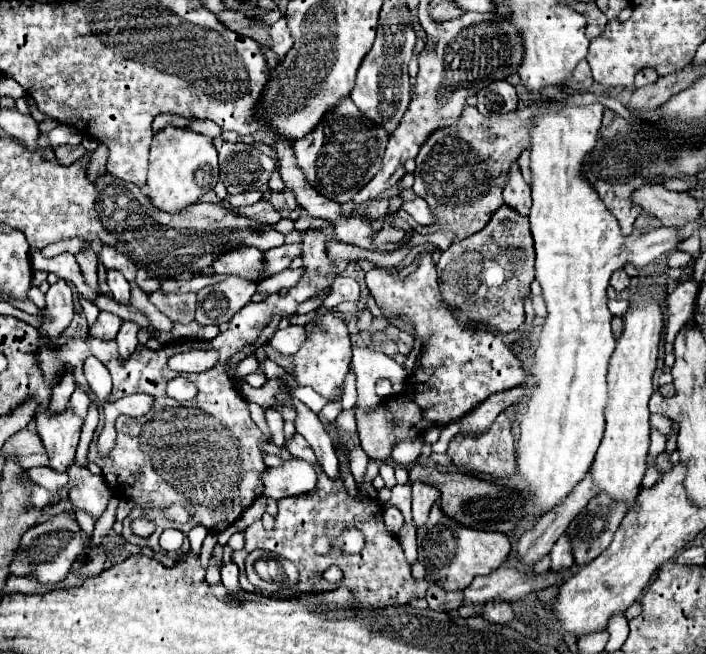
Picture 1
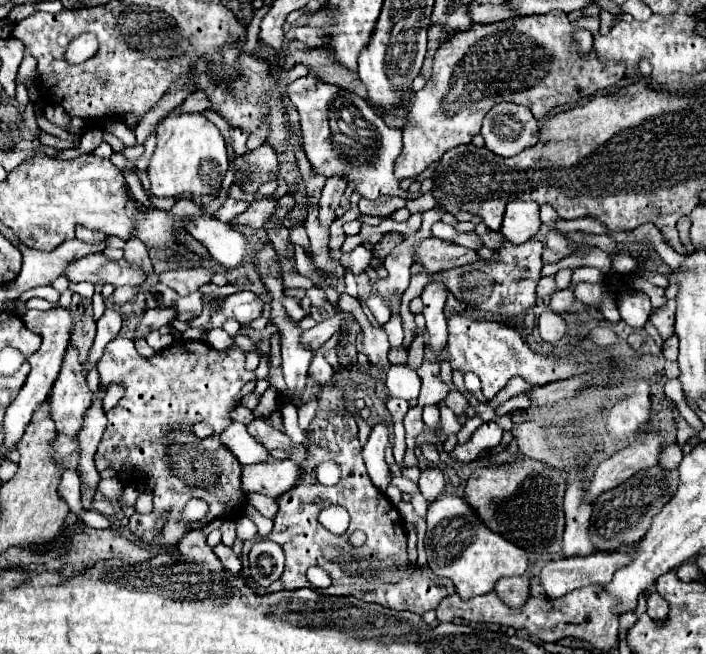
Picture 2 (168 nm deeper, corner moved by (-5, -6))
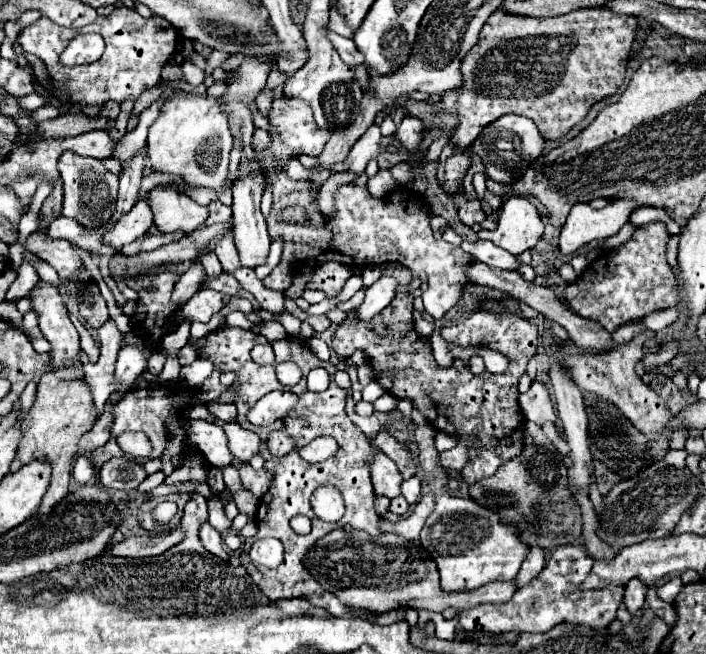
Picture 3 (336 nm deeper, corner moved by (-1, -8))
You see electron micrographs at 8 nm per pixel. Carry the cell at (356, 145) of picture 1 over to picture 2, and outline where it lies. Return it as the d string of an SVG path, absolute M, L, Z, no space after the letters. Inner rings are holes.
M312 74L292 82L288 94L300 114L304 150L316 174L326 178L340 176L348 184L354 184L354 192L368 200L380 194L412 198L412 194L404 192L398 182L394 182L392 174L392 162L402 150L402 130L386 126L364 98L334 84L326 84Z

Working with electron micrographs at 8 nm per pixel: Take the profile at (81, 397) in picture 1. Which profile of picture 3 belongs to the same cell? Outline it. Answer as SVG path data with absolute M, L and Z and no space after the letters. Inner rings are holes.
M70 316L72 324L76 326L76 330L79 334L80 339L80 348L88 354L88 358L94 362L94 360L98 360L98 356L100 356L100 344L92 338L92 334L84 328L84 324L76 318L76 316Z

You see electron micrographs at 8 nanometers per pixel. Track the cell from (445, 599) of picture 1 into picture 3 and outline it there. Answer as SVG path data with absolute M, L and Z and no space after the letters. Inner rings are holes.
M584 546L556 548L546 568L524 588L520 588L506 604L482 604L460 614L460 624L468 632L502 634L502 632L548 632L560 622L586 624L592 628L606 628L614 618L618 604L624 598L624 588L610 584L606 588L586 590L580 588L582 580L590 574L594 558Z

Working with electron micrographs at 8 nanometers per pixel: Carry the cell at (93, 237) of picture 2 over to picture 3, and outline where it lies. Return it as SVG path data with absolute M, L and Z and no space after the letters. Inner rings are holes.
M62 152L58 160L58 170L62 176L62 214L78 220L86 228L104 226L116 208L116 192L118 192L118 176L114 176L106 166L96 158L84 158L76 152Z

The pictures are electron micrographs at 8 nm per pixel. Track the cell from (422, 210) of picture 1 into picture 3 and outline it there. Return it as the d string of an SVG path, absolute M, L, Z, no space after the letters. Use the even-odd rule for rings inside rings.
M480 240L480 242L476 242L476 244L464 242L464 250L470 252L474 260L480 260L480 262L492 266L492 268L518 270L518 268L522 266L522 262L520 262L514 254L510 254L510 252L506 252L506 250L502 250L502 248L494 246L494 244L490 244L488 240Z

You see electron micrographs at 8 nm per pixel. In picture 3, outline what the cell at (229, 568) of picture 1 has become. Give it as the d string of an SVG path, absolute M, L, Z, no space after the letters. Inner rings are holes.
M204 522L204 524L200 526L200 540L202 540L202 546L204 546L210 554L214 554L214 556L218 556L218 558L222 558L222 560L228 560L228 558L230 558L228 552L224 550L220 532L214 530L214 528L210 526L210 522Z

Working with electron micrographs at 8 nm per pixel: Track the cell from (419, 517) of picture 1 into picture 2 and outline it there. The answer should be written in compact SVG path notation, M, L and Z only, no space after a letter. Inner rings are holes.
M428 468L420 474L420 480L418 480L418 488L422 492L422 496L426 498L426 502L434 502L436 498L440 498L444 494L444 474L436 468Z

